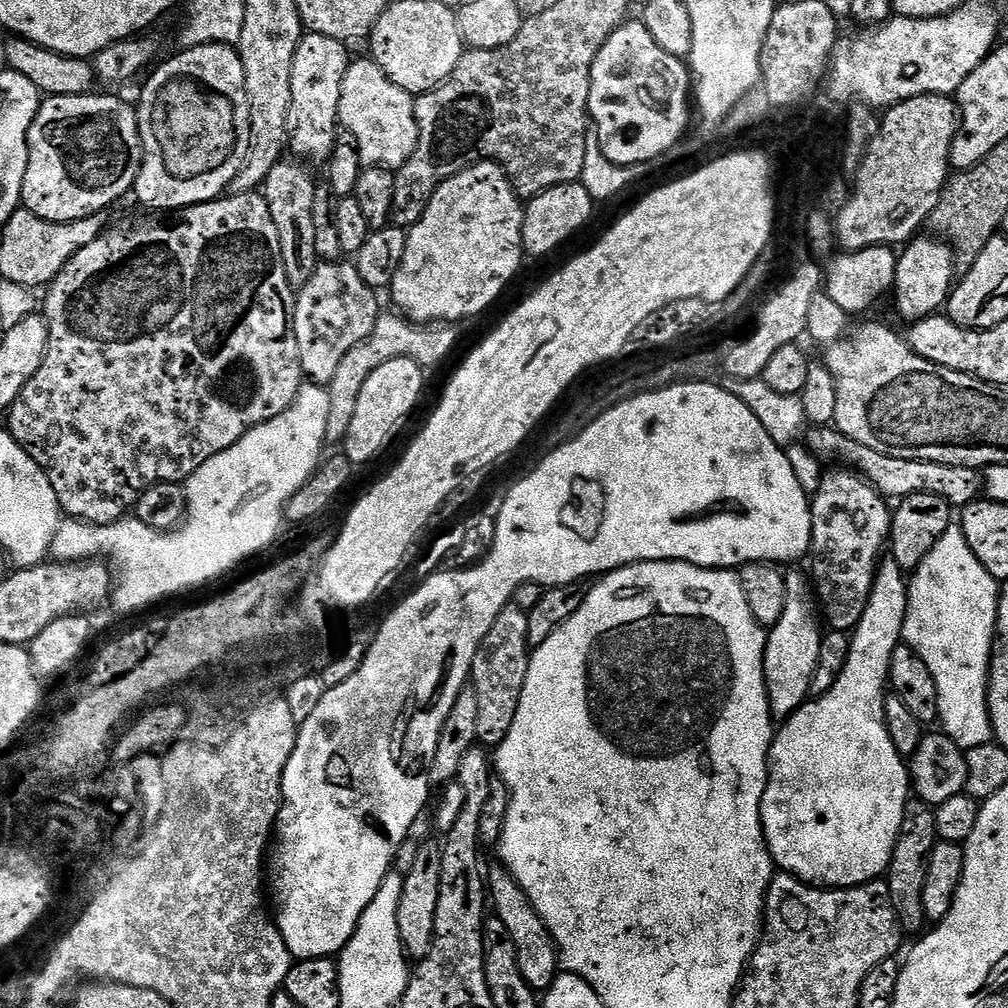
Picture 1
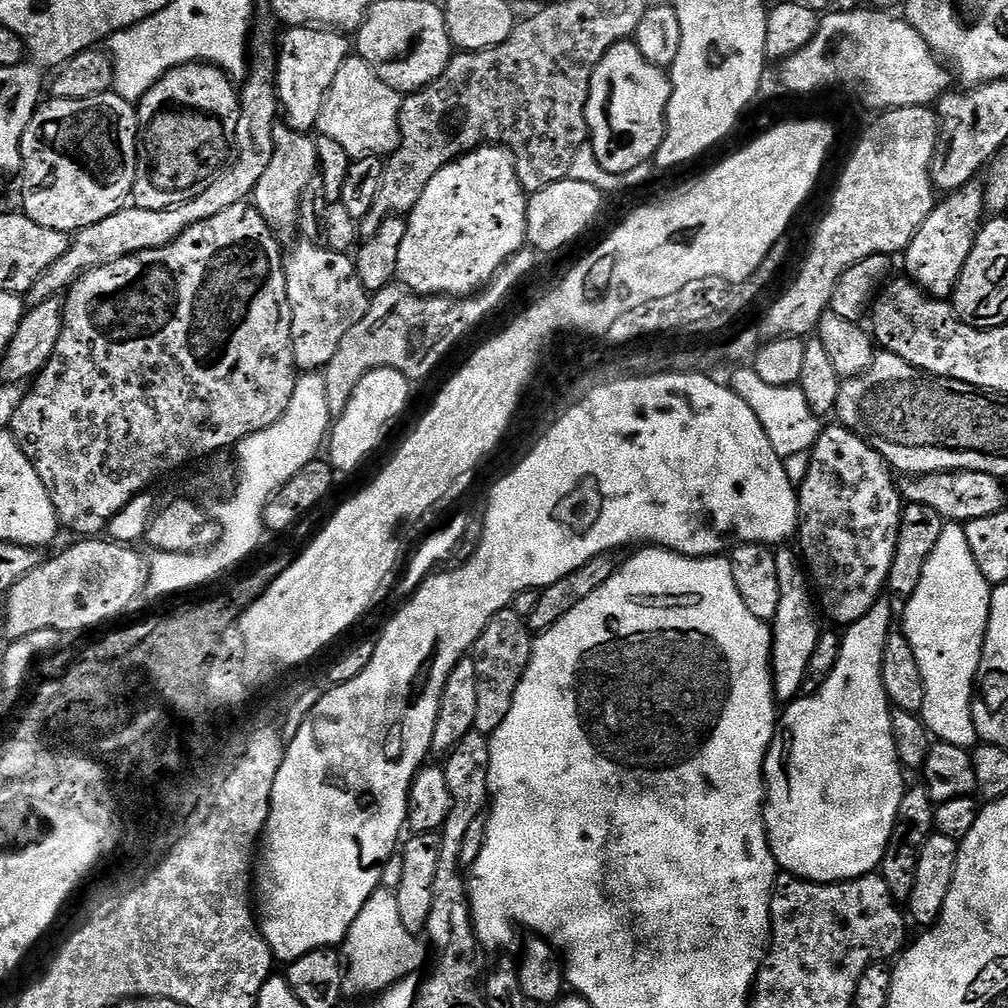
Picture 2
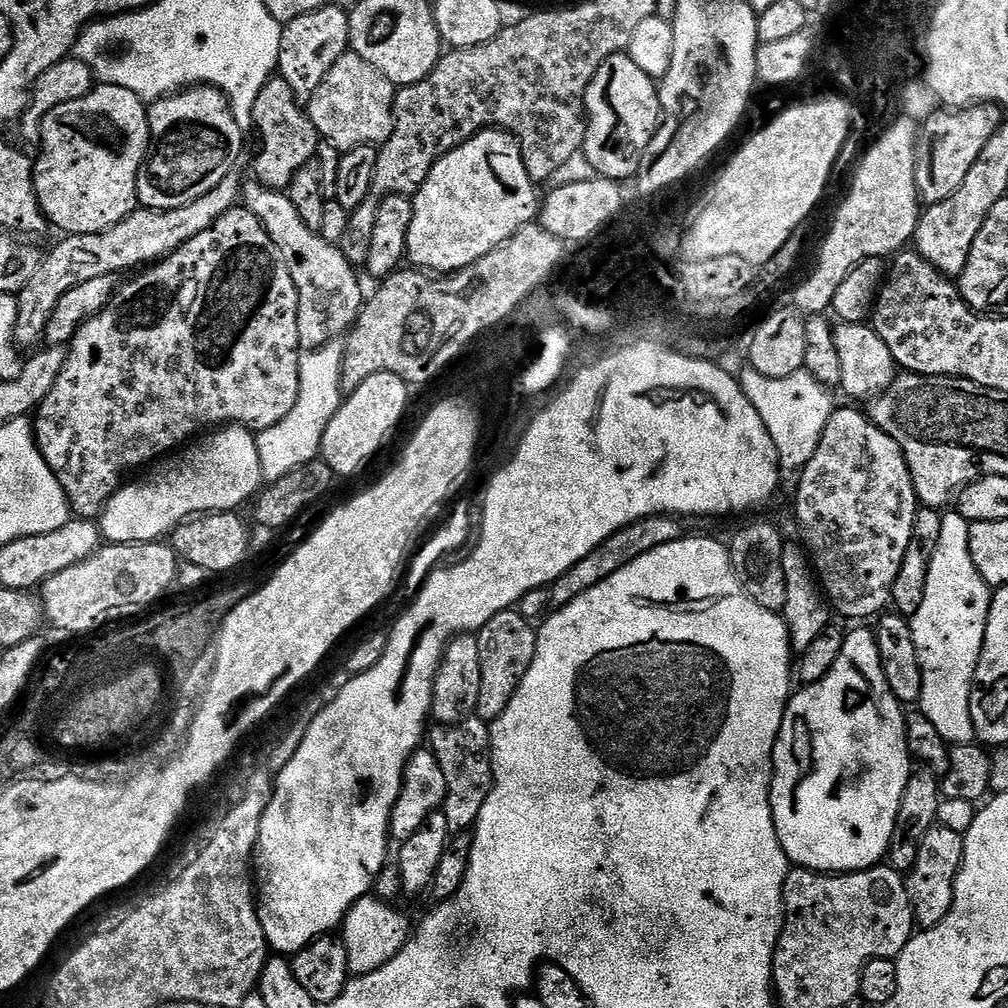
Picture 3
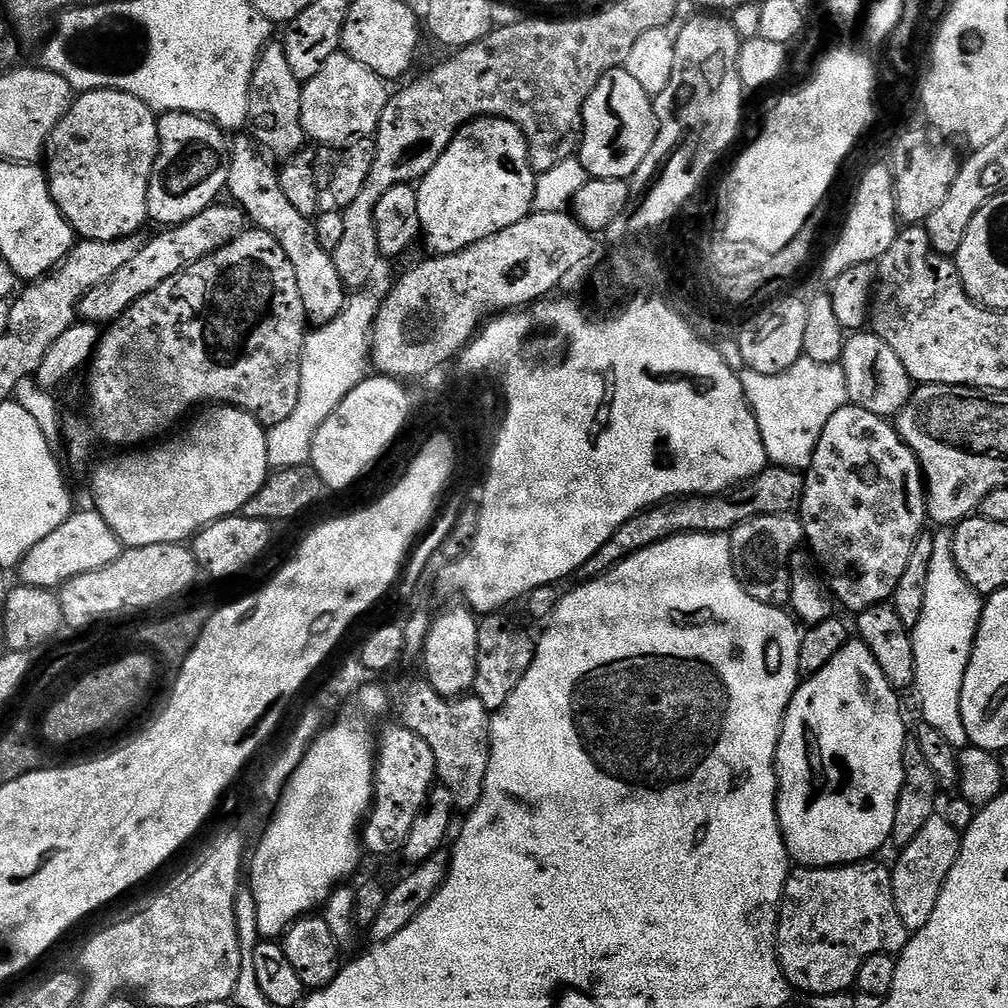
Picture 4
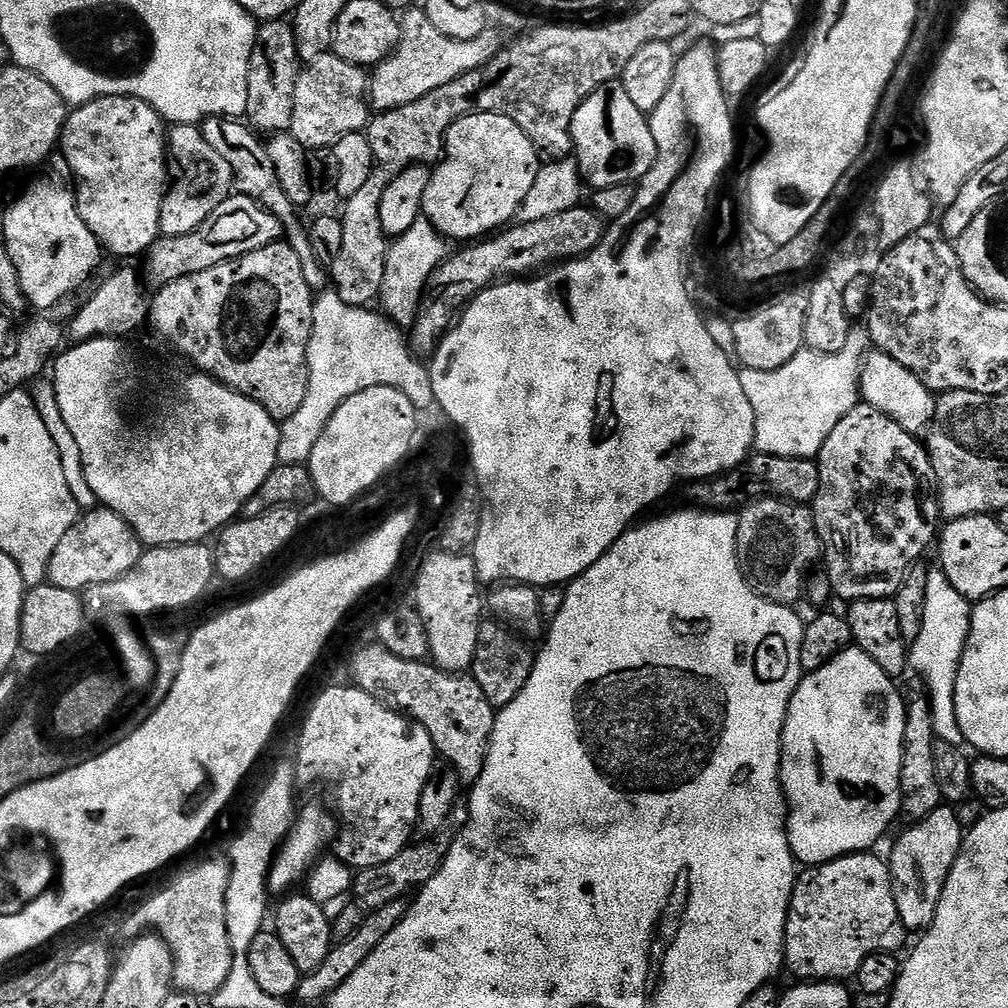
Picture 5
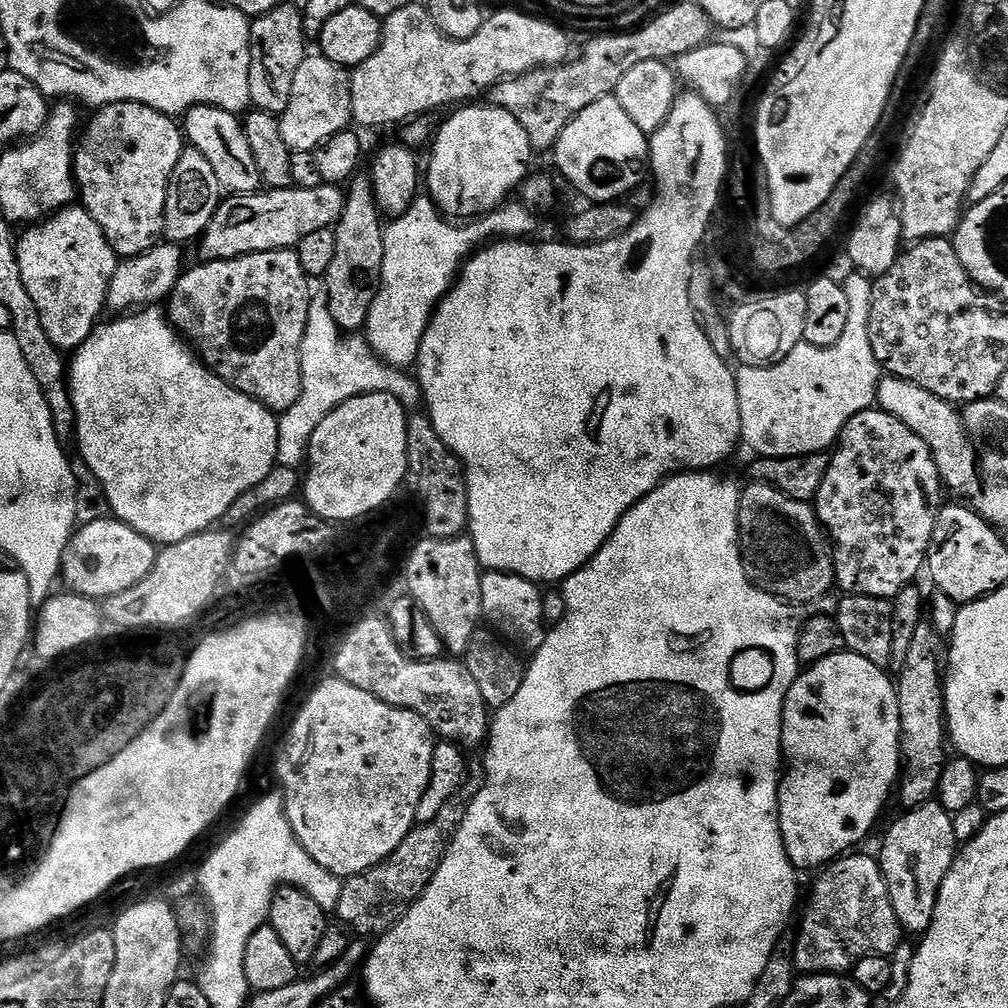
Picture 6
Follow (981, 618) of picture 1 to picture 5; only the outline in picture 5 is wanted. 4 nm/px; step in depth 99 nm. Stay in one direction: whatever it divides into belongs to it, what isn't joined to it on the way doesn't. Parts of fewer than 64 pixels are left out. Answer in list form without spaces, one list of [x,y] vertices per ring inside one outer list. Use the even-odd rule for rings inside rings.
[[[939,570],[929,571],[926,578],[926,614],[922,618],[922,630],[918,630],[918,638],[910,644],[910,668],[914,673],[924,679],[924,684],[928,687],[926,699],[928,705],[932,707],[932,721],[936,731],[937,740],[945,740],[951,744],[960,746],[964,744],[962,726],[958,726],[958,714],[954,706],[954,686],[958,678],[958,666],[962,662],[964,647],[968,645],[968,635],[972,629],[973,605],[954,586],[950,586],[950,578]]]

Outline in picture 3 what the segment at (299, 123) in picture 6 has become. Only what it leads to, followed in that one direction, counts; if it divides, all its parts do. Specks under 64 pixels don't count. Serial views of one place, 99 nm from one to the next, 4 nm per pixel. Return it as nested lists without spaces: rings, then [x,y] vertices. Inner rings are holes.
[[[351,50],[344,53],[326,74],[307,101],[306,111],[320,132],[321,141],[328,140],[333,149],[341,153],[361,148],[363,144],[382,146],[392,137],[396,128],[397,85],[370,66],[366,58]]]

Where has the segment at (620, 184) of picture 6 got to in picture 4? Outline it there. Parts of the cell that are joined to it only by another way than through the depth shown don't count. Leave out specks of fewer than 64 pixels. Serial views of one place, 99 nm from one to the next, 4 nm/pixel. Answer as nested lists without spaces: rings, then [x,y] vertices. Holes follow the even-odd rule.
[[[627,67],[610,69],[600,79],[584,107],[584,135],[578,149],[578,159],[584,164],[589,177],[594,180],[628,180],[642,166],[646,154],[656,141],[656,109],[653,97],[628,72]]]

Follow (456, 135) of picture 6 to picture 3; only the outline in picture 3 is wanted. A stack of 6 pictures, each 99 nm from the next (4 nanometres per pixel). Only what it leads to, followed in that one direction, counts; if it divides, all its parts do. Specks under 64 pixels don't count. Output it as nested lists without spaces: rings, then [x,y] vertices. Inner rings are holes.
[[[485,130],[476,136],[471,136],[466,143],[458,146],[454,150],[450,150],[433,166],[430,174],[426,178],[426,182],[422,182],[420,189],[411,197],[411,202],[414,206],[414,218],[410,222],[407,259],[409,261],[413,260],[413,262],[416,263],[413,265],[415,265],[417,269],[427,270],[432,274],[461,272],[466,266],[478,262],[478,258],[490,254],[490,250],[502,246],[514,234],[518,234],[518,230],[522,230],[526,225],[533,223],[533,221],[537,219],[538,196],[536,200],[536,190],[538,190],[537,185],[532,182],[530,176],[527,174],[526,166],[523,164],[523,152],[520,149],[520,142],[512,133],[503,130]]]

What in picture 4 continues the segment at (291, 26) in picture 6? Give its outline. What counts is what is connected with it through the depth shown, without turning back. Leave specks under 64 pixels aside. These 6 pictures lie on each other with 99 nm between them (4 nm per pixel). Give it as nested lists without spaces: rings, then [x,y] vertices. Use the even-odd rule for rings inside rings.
[[[269,42],[260,51],[260,60],[250,78],[247,127],[252,139],[266,146],[266,150],[271,152],[273,157],[294,156],[305,147],[306,137],[302,126],[302,82],[290,68],[283,43]]]

